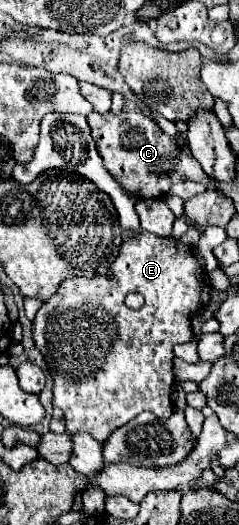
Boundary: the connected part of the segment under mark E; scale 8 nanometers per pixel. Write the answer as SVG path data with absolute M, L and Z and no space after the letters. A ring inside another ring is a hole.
M151 233L127 239L121 245L111 269L111 277L97 275L93 279L65 279L57 295L43 303L33 319L35 347L43 353L53 377L53 405L65 413L69 433L89 433L99 443L105 443L115 429L135 419L143 411L153 411L161 419L173 415L173 403L169 399L175 381L171 363L173 347L177 343L191 341L191 315L211 299L205 269L181 241ZM129 291L137 291L145 297L145 305L141 309L129 311L129 307L125 307L123 299Z

